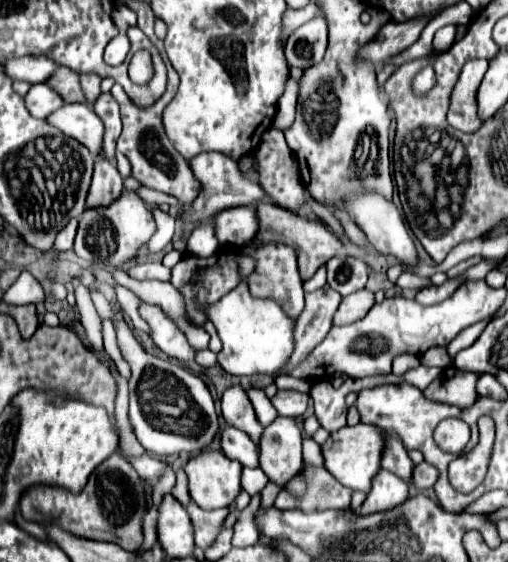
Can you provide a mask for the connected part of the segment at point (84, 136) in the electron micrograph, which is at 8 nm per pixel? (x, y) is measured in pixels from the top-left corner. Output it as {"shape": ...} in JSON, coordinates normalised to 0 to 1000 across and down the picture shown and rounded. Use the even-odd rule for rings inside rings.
{"shape":[[[140,183],[124,187],[116,198],[100,201],[93,215],[128,240],[140,240],[156,254],[163,254],[183,276],[203,272],[203,215],[183,198],[179,187],[167,183]]]}

